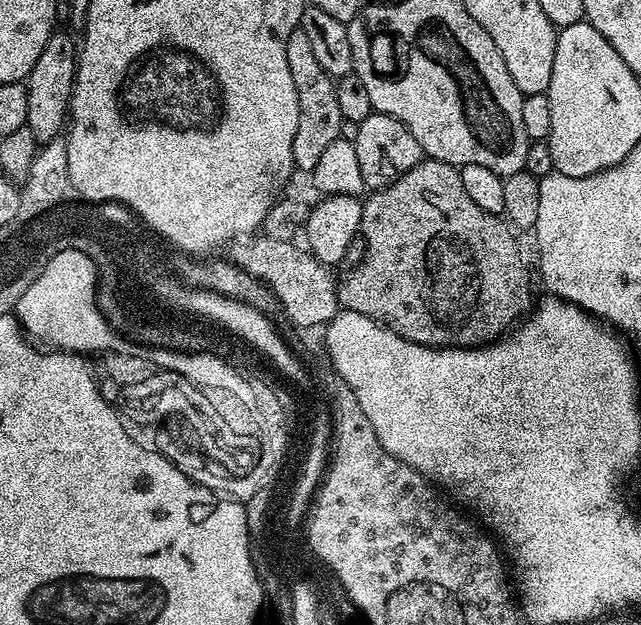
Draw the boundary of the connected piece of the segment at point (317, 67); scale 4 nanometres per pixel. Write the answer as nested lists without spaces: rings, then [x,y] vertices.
[[[295,28],[286,38],[286,63],[290,66],[290,78],[294,78],[294,91],[298,93],[298,131],[294,133],[294,165],[304,174],[310,174],[318,166],[326,146],[341,139],[340,127],[345,123],[342,110],[338,110],[336,80],[329,76],[318,62],[318,57],[309,40],[306,30]]]

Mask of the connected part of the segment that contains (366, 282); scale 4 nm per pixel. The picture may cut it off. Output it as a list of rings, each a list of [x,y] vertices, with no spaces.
[[[431,158],[421,159],[419,164],[406,170],[406,174],[402,174],[395,182],[373,191],[369,196],[372,197],[363,201],[364,209],[360,223],[360,236],[365,247],[364,258],[353,263],[352,269],[345,274],[344,281],[340,280],[338,284],[339,303],[347,311],[368,316],[375,324],[389,328],[394,334],[427,348],[478,348],[499,340],[533,307],[532,288],[528,285],[528,272],[524,269],[520,248],[516,245],[515,238],[512,237],[513,229],[500,216],[482,210],[470,198],[470,194],[466,194],[466,189],[462,187],[460,168],[457,165]]]

